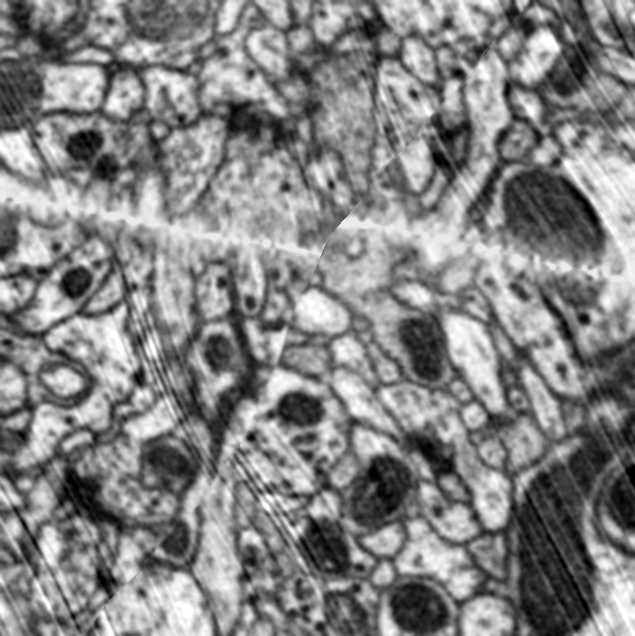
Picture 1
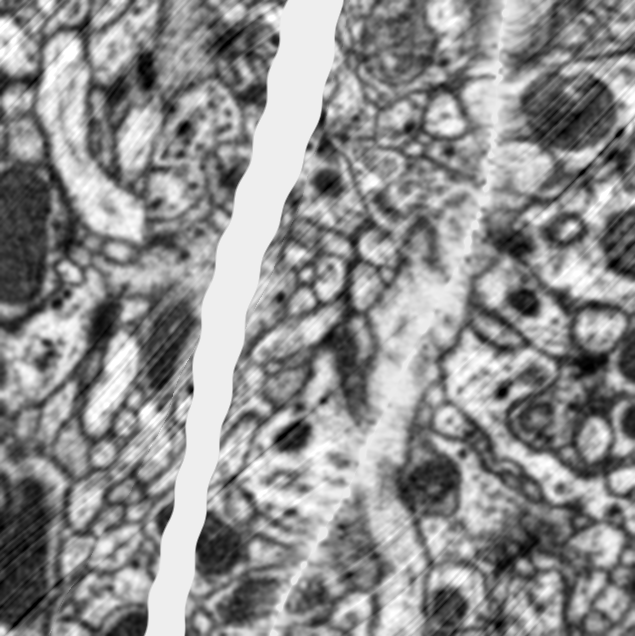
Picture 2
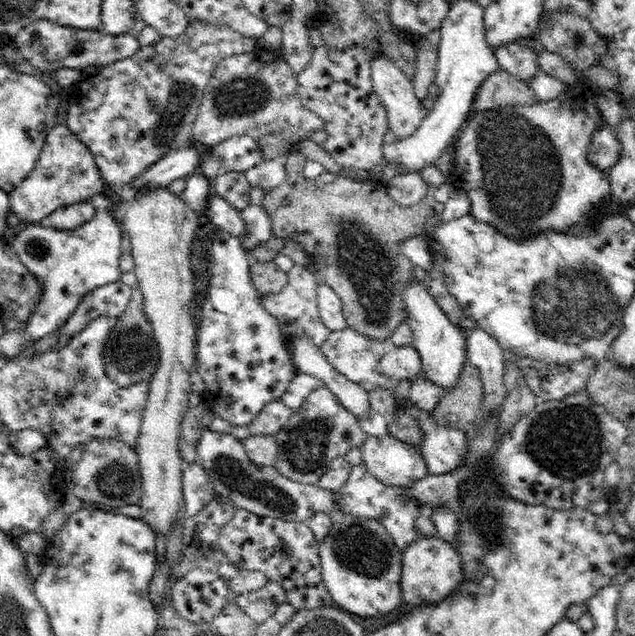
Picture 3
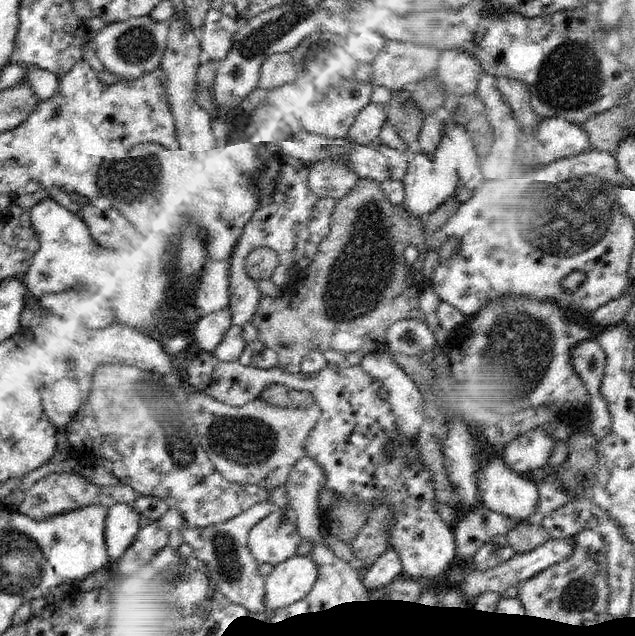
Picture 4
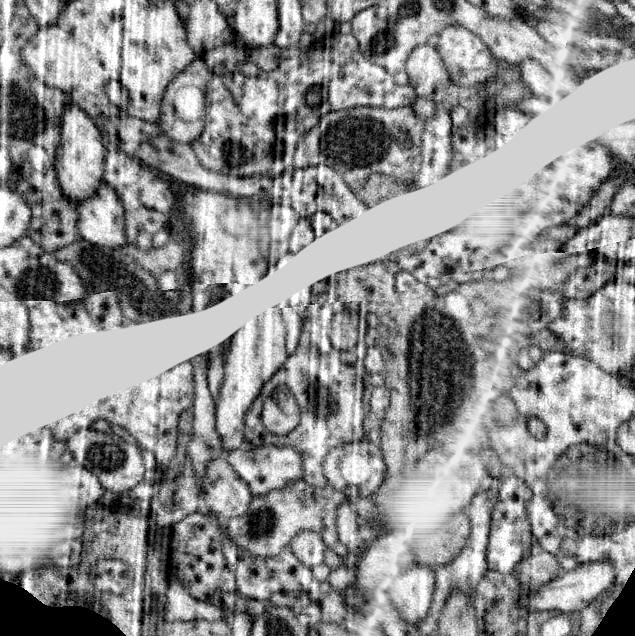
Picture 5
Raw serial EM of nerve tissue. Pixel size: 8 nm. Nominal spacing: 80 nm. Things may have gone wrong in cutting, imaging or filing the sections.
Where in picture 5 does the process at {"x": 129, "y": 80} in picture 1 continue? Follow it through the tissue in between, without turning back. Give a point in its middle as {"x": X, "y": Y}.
{"x": 292, "y": 26}

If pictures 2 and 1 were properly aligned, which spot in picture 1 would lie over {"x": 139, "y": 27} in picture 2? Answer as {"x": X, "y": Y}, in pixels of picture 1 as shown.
{"x": 395, "y": 94}

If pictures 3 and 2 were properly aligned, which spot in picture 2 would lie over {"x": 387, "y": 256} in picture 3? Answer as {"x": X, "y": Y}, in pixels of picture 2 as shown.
{"x": 145, "y": 317}

